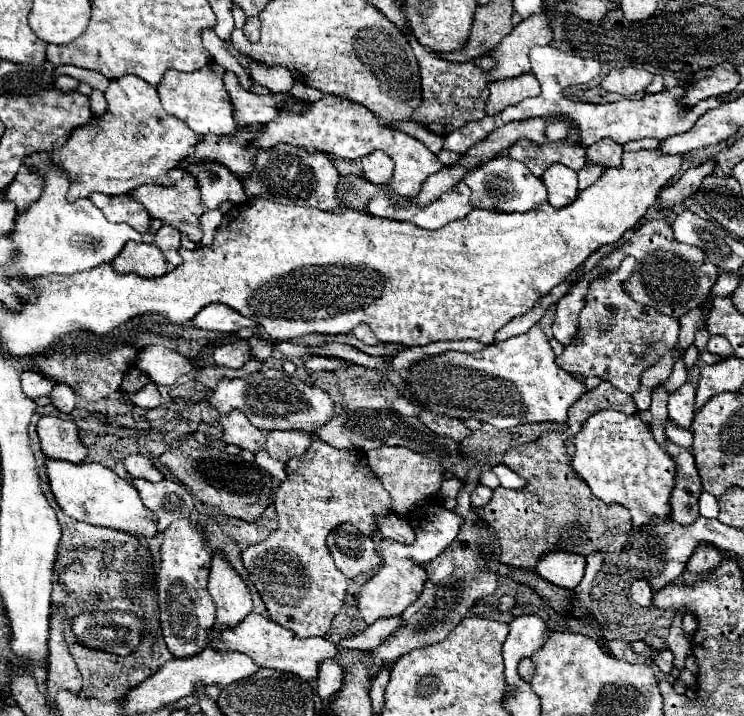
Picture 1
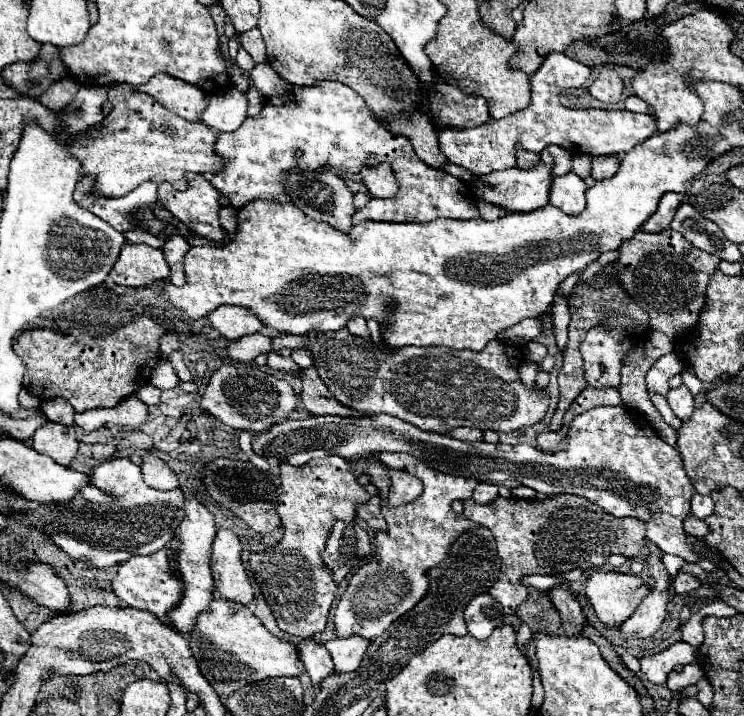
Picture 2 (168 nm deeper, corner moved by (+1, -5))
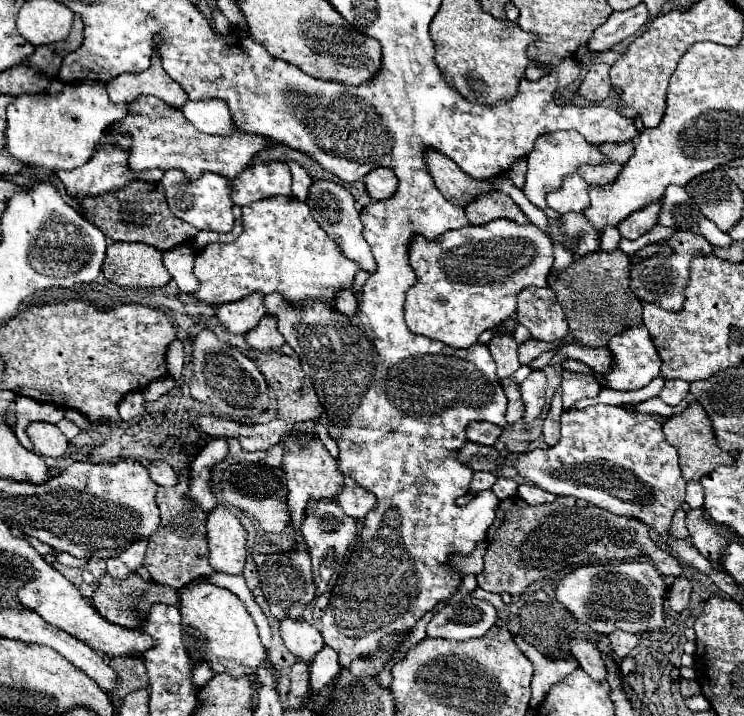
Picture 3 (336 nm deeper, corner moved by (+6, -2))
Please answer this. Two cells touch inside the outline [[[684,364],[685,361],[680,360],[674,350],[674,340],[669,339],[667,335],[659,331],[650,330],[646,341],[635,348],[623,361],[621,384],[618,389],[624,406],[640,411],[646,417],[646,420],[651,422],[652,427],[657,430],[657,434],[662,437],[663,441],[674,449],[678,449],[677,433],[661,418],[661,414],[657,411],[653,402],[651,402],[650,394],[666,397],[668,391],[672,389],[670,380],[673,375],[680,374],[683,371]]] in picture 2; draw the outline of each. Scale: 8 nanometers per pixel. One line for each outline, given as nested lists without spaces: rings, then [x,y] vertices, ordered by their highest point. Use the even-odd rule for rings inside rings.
[[[650,330],[649,335],[646,337],[646,341],[644,341],[643,344],[640,344],[639,347],[635,348],[633,352],[625,358],[625,361],[623,361],[621,384],[618,390],[623,399],[624,406],[640,411],[642,415],[646,417],[646,420],[651,422],[652,427],[657,430],[657,434],[662,437],[663,441],[668,443],[670,447],[678,449],[677,433],[663,418],[661,418],[661,414],[657,411],[653,402],[651,402],[650,394],[646,385],[647,372],[651,369],[655,360],[660,359],[660,357],[666,355],[666,353],[672,353],[674,351],[674,340],[669,339],[667,335],[664,335],[659,331]]]
[[[676,351],[666,353],[660,359],[655,360],[646,375],[646,385],[649,394],[666,397],[668,391],[672,389],[670,380],[673,375],[680,374],[683,371],[684,364],[685,361],[677,357]]]

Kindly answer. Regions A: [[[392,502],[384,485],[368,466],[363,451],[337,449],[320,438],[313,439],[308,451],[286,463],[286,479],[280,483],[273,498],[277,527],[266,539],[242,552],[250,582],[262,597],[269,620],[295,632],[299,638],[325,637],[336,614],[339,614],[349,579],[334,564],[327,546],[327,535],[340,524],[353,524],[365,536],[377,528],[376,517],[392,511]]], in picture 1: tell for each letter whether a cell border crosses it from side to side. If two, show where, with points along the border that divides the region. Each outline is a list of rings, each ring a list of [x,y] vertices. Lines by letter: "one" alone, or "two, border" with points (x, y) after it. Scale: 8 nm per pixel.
A: one

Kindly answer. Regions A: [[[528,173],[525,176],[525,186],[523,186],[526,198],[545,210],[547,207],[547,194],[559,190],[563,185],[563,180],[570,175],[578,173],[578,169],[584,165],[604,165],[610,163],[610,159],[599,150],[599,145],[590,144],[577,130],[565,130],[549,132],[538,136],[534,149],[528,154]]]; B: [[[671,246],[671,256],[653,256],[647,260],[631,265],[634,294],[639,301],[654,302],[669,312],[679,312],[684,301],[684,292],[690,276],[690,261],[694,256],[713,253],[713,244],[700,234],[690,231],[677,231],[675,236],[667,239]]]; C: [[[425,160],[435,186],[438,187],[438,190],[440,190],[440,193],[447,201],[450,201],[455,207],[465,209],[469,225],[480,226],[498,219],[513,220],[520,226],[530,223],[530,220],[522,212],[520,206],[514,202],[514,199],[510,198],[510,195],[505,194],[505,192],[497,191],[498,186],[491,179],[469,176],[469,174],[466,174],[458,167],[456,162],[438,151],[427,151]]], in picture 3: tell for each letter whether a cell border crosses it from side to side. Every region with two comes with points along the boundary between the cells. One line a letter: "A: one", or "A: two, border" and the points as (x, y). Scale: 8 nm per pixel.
A: one
B: one
C: two, border (496, 191), (482, 194), (465, 208)

